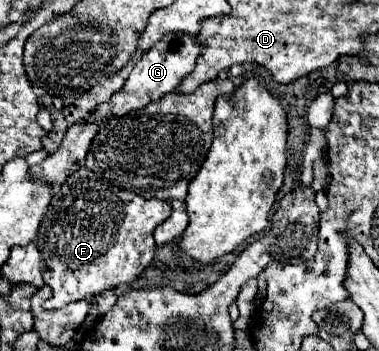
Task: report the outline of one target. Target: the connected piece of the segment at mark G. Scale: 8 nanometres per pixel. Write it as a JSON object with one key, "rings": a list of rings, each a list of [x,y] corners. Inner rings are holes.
{"rings":[[[181,33],[165,35],[145,55],[141,55],[135,61],[135,67],[133,67],[131,75],[127,77],[125,87],[121,91],[117,91],[117,95],[113,95],[113,99],[109,99],[101,107],[97,107],[85,121],[93,123],[99,119],[107,119],[107,117],[121,117],[129,111],[149,105],[151,101],[161,99],[165,93],[173,93],[181,85],[183,77],[193,71],[199,53],[201,53],[201,45],[197,43],[195,35],[181,35]]]}

